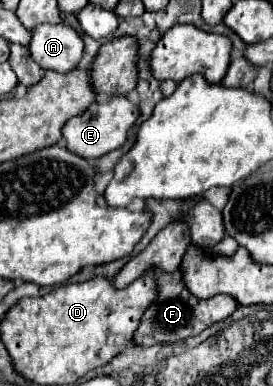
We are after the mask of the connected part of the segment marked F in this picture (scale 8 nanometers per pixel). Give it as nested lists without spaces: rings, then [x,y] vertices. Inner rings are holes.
[[[180,271],[156,275],[156,289],[158,289],[156,301],[152,301],[150,307],[144,311],[140,327],[134,331],[134,343],[142,347],[160,345],[160,343],[176,343],[192,335],[198,335],[212,323],[218,323],[230,317],[238,307],[238,303],[232,297],[222,297],[222,295],[214,295],[210,299],[194,297],[186,289]]]

